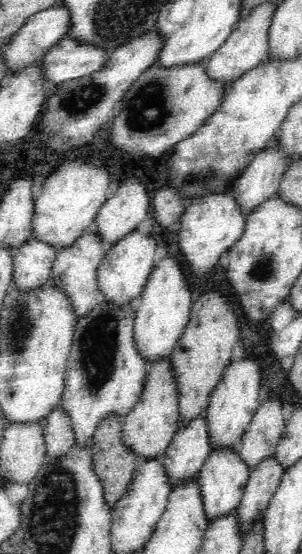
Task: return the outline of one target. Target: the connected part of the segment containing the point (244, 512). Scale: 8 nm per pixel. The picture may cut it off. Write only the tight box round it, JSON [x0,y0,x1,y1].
[236,455,285,537]

